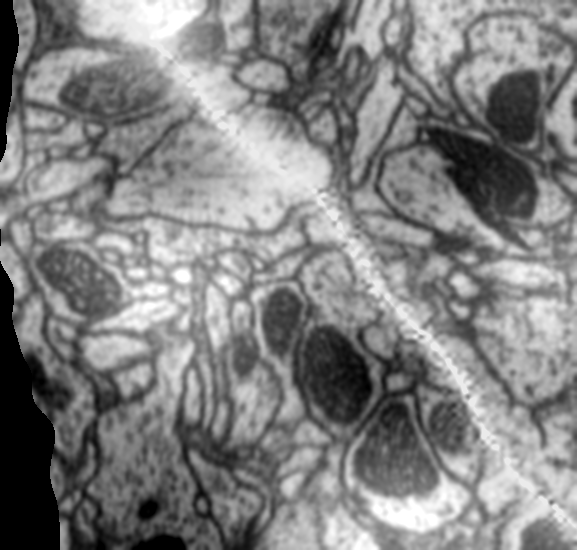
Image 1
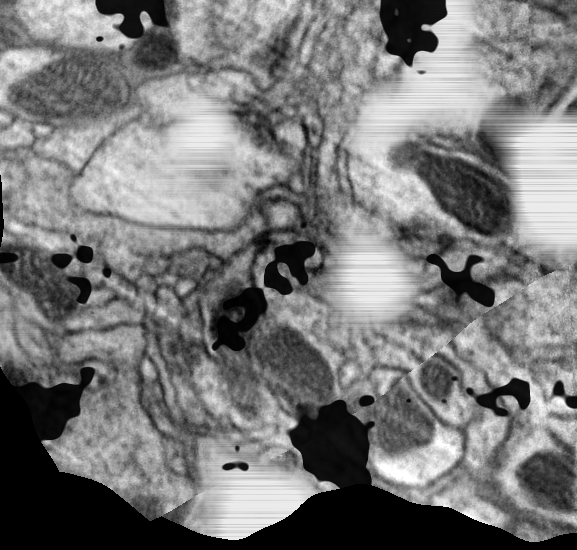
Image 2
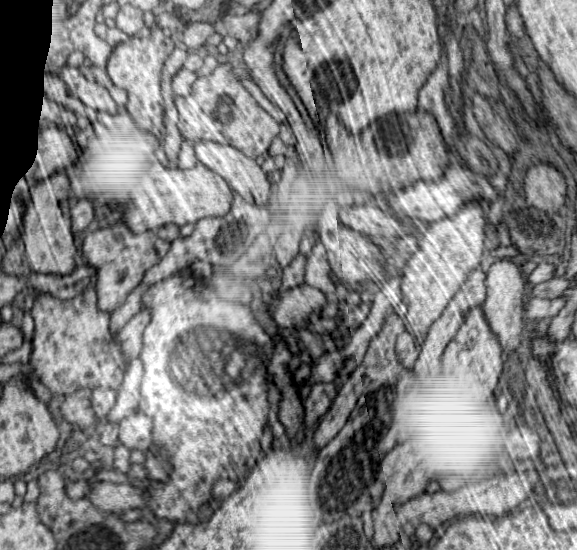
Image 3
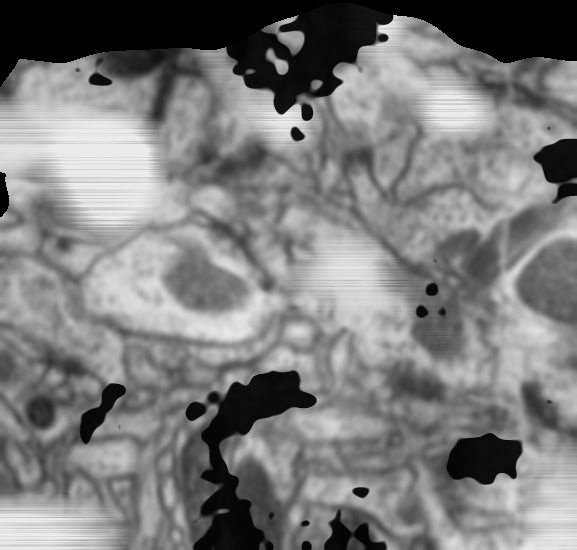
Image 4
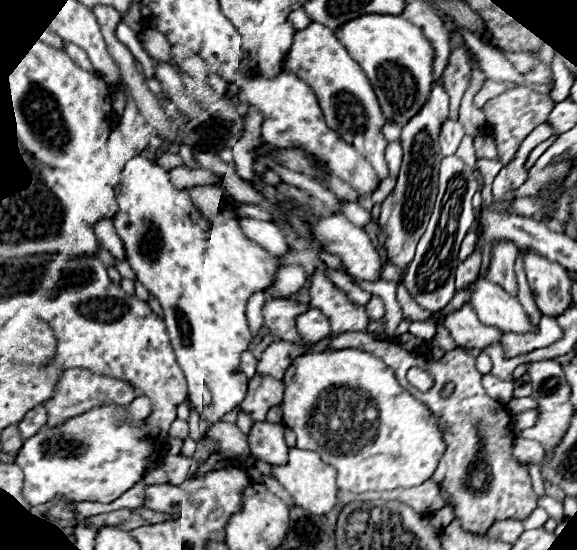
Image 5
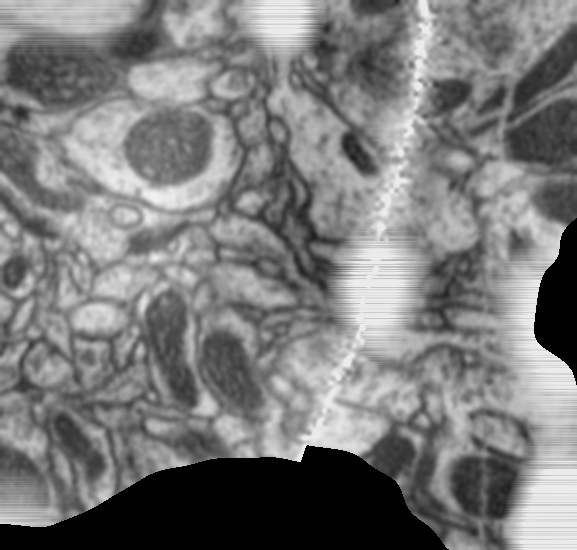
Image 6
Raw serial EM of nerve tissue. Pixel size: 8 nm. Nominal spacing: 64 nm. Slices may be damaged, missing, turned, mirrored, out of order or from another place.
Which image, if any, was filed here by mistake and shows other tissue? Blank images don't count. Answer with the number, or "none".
3

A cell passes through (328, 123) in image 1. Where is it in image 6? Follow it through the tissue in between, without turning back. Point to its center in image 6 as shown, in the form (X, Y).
(260, 161)

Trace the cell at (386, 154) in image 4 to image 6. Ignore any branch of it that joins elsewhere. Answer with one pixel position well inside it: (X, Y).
(338, 61)

